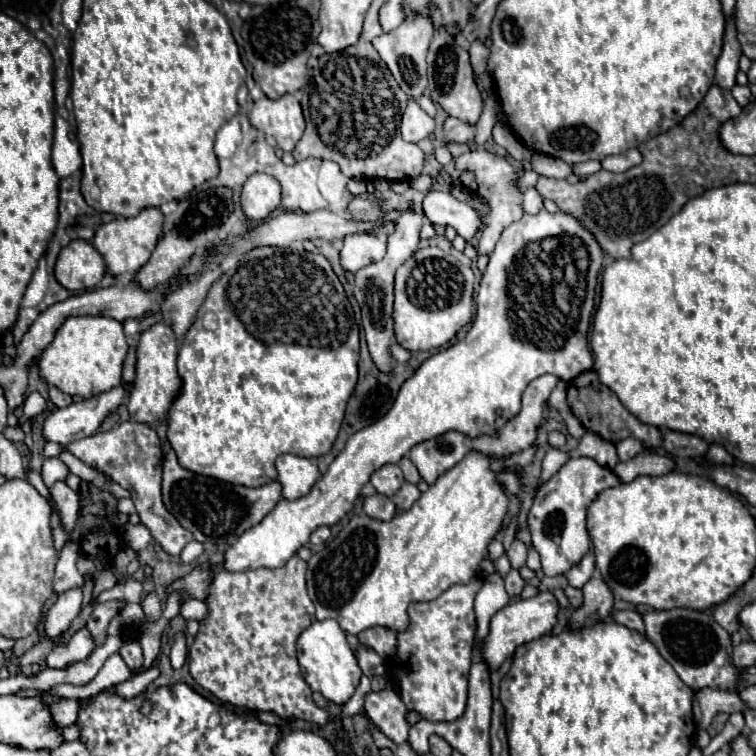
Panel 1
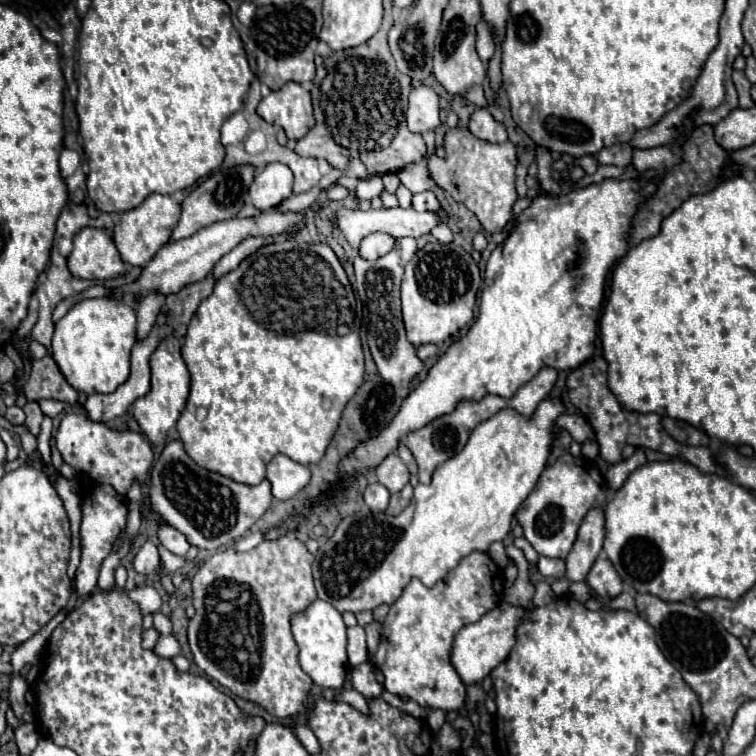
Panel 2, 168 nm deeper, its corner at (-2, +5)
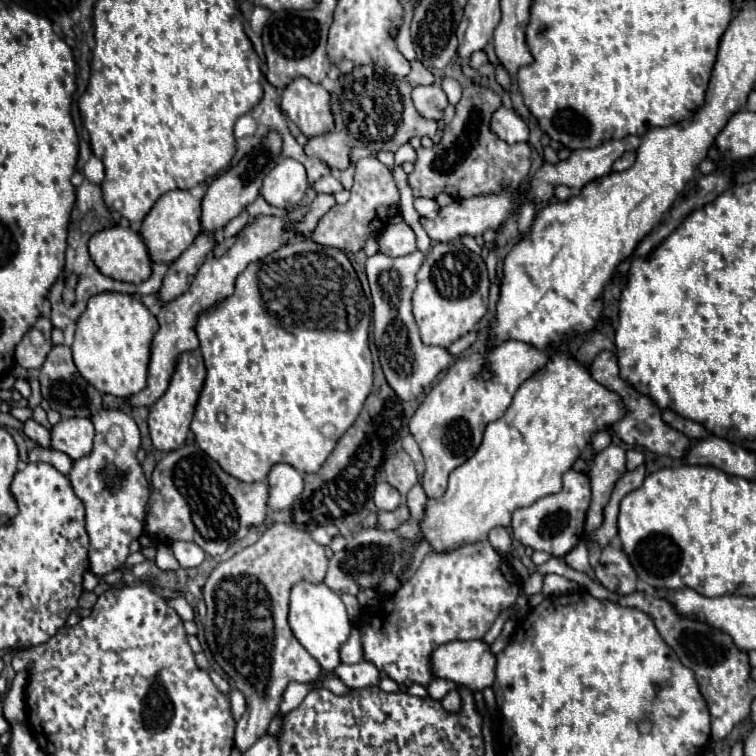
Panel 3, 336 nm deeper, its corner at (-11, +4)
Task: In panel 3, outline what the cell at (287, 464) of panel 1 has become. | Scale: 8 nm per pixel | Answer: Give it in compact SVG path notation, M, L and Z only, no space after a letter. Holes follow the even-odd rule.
M277 463L269 471L267 483L269 483L269 507L275 509L275 511L291 507L293 501L305 489L303 475L287 463Z

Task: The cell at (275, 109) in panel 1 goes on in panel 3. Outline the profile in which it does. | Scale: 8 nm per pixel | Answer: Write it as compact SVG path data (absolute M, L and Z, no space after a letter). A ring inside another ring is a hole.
M305 77L293 79L283 89L279 107L305 137L317 137L333 131L329 93Z

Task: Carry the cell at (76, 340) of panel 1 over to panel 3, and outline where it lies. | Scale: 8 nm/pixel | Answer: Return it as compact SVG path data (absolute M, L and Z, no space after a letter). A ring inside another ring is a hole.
M99 293L91 297L87 309L77 321L73 341L73 361L83 379L99 393L115 397L129 397L145 389L151 339L157 333L159 323L155 315L133 295L123 293Z

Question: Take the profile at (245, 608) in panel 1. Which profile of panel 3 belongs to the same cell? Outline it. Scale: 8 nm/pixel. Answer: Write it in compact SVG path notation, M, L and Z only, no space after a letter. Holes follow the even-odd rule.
M271 525L257 543L219 563L209 575L203 597L207 615L203 621L205 641L217 665L233 679L247 699L247 711L237 721L235 747L245 753L267 733L289 683L313 683L321 675L321 665L295 641L287 623L291 585L299 581L323 583L327 571L325 547L315 543L307 531L291 525Z

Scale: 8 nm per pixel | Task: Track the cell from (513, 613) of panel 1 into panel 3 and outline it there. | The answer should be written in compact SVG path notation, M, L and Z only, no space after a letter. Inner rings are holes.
M483 639L451 641L431 655L437 677L455 681L471 691L483 691L495 679L495 655Z

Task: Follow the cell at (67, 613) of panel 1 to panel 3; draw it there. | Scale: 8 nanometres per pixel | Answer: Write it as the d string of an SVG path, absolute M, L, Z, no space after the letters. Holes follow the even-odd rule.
M103 409L91 419L97 431L93 451L73 463L69 481L87 511L87 533L91 539L89 571L95 577L103 577L125 563L131 541L143 533L149 485L135 457L141 445L135 421L121 409Z

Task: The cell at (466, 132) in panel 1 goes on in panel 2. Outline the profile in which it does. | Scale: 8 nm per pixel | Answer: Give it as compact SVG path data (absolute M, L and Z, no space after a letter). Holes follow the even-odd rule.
M484 108L476 110L472 116L470 116L470 122L468 122L468 130L482 138L482 140L488 140L488 142L506 142L508 140L508 132L506 132L506 126L502 122L496 122L492 118L492 114Z

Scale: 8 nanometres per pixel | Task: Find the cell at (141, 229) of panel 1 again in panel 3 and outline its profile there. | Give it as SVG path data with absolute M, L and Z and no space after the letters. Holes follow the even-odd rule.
M175 189L161 195L139 227L139 235L147 245L149 259L153 263L173 263L199 235L199 217L201 217L201 201L195 199L189 191Z

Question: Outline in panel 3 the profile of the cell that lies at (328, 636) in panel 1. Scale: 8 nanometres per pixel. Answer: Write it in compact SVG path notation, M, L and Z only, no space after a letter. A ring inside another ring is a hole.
M297 583L291 589L291 609L289 609L289 625L297 641L319 661L321 669L333 673L339 667L341 657L339 649L347 641L351 633L351 623L347 617L347 609L341 597L327 589L327 585L311 585L311 583Z

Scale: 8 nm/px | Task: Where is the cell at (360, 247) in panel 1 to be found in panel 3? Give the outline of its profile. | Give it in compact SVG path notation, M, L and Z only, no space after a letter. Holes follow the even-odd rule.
M387 223L377 233L377 243L379 243L379 251L389 257L409 255L417 249L415 233L407 223Z

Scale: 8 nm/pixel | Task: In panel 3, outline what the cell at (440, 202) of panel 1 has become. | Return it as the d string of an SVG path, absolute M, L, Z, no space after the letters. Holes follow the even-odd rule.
M419 197L415 199L415 209L421 217L431 217L431 215L437 215L439 213L439 205L435 199L425 199L425 197Z

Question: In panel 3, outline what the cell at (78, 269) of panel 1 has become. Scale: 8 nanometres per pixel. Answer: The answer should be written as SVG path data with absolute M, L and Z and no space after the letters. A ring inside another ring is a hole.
M109 227L95 233L89 239L89 253L91 259L95 261L95 267L111 279L127 283L143 283L151 275L151 259L147 255L147 247L135 229Z

